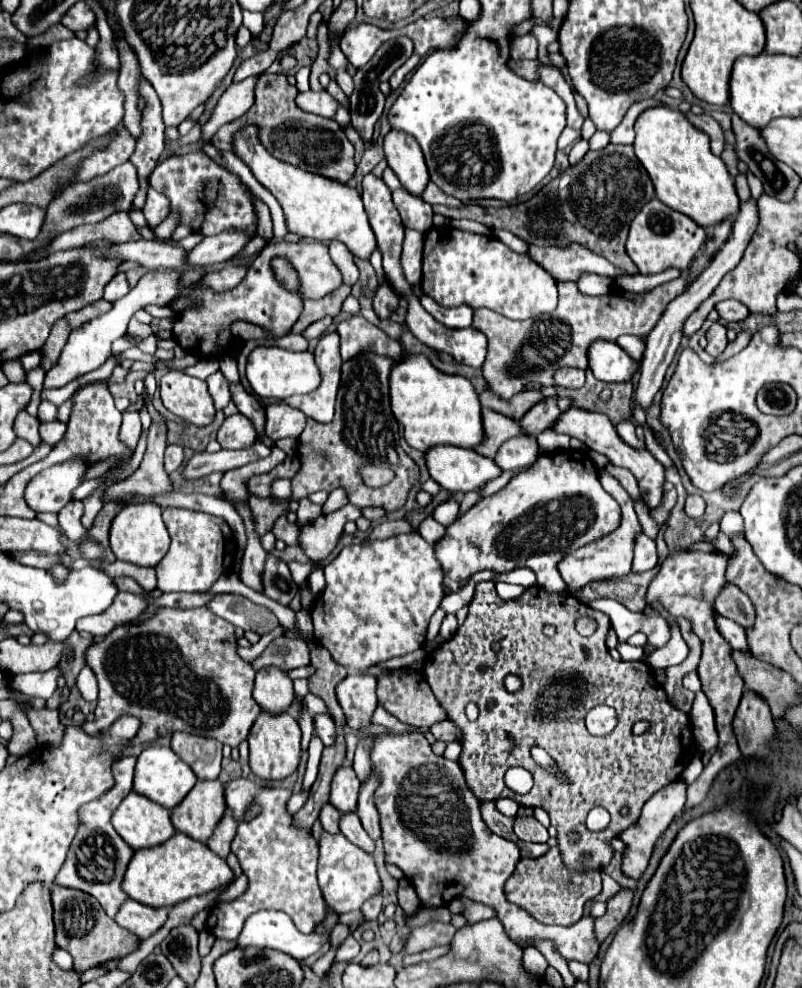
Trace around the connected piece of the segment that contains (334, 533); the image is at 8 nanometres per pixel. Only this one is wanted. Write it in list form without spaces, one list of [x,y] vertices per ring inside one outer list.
[[[343,506],[327,516],[319,516],[313,524],[301,526],[301,548],[313,562],[327,558],[341,540],[343,526],[359,516],[361,510],[355,506]]]

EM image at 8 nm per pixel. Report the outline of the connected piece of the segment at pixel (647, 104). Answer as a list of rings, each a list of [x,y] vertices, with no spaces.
[[[647,98],[647,100],[643,100],[643,102],[635,102],[635,104],[627,110],[623,122],[617,126],[617,132],[611,134],[611,142],[613,142],[613,144],[633,144],[633,124],[635,124],[635,120],[639,118],[641,110],[655,108],[655,106],[665,106],[665,104],[659,102],[659,100],[655,100],[655,98]]]

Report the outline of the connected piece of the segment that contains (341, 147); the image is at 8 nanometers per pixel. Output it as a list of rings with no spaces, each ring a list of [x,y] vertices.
[[[263,72],[255,84],[255,104],[241,118],[225,124],[211,138],[211,142],[221,150],[231,150],[231,134],[235,134],[245,124],[257,124],[261,142],[285,162],[299,166],[303,170],[329,176],[347,184],[355,174],[353,144],[347,140],[343,128],[333,118],[323,118],[317,114],[307,114],[295,106],[295,86],[291,86],[285,74]]]

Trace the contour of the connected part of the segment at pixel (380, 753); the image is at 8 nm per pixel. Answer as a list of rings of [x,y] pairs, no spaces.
[[[349,674],[339,686],[337,686],[337,700],[345,712],[347,726],[357,730],[359,738],[373,738],[375,744],[371,744],[371,766],[373,770],[379,770],[379,790],[375,790],[375,806],[381,816],[381,832],[383,832],[383,844],[385,844],[385,862],[397,864],[405,876],[409,878],[411,886],[417,890],[421,904],[429,908],[439,908],[449,904],[457,896],[471,898],[475,902],[481,902],[485,906],[491,906],[497,912],[497,918],[503,922],[505,932],[511,940],[517,942],[517,946],[527,948],[529,940],[551,940],[555,950],[567,960],[575,962],[591,962],[597,956],[599,944],[593,936],[593,916],[585,914],[577,924],[563,928],[563,926],[545,926],[531,918],[523,908],[509,904],[503,894],[503,884],[515,870],[515,864],[519,862],[519,848],[499,838],[497,834],[491,834],[487,830],[487,824],[481,818],[481,812],[477,808],[477,798],[469,790],[463,778],[463,770],[459,762],[447,760],[443,756],[435,756],[431,752],[431,746],[427,738],[419,732],[407,734],[407,736],[395,736],[395,734],[365,734],[365,728],[369,728],[371,714],[377,708],[377,696],[375,696],[375,676],[371,674]]]

